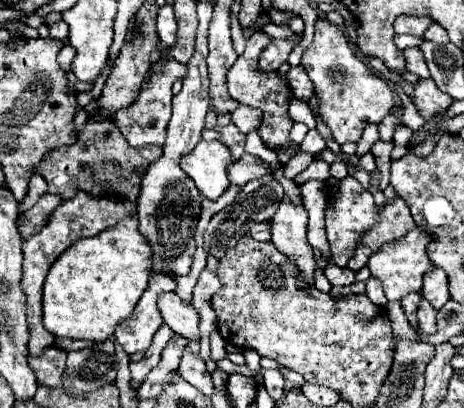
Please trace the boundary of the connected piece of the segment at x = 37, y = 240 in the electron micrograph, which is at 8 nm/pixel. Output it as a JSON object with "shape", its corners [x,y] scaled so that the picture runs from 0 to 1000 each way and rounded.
{"shape":[[[168,468],[164,483],[151,488],[151,498],[142,493],[138,502],[129,502],[116,522],[116,532],[108,532],[103,551],[69,576],[69,581],[56,581],[47,591],[47,610],[52,610],[52,679],[47,679],[47,713],[56,718],[60,738],[60,782],[73,777],[73,797],[65,801],[65,836],[60,836],[60,855],[65,865],[82,870],[91,865],[103,846],[116,841],[121,826],[112,826],[112,816],[103,816],[95,801],[91,801],[91,699],[95,699],[95,684],[99,684],[99,669],[103,659],[112,654],[112,645],[129,630],[129,620],[138,620],[155,596],[164,596],[168,586],[181,586],[181,581],[203,581],[211,576],[220,561],[233,561],[241,551],[250,551],[259,537],[276,532],[276,527],[293,527],[293,498],[289,493],[272,493],[272,488],[259,488],[250,478],[237,478],[237,483],[198,483],[181,468]]]}

